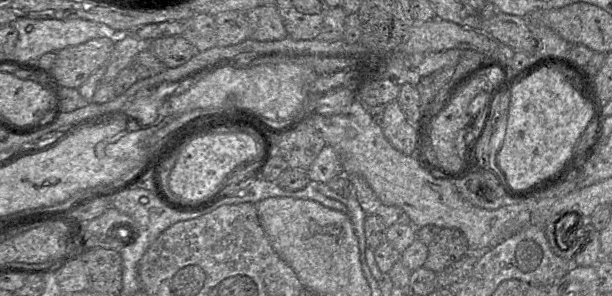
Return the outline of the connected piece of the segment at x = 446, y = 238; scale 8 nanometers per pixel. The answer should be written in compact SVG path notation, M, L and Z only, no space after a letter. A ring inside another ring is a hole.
M442 228L427 245L428 255L423 267L437 273L447 266L458 261L462 256L468 253L468 241L465 235L458 229Z

